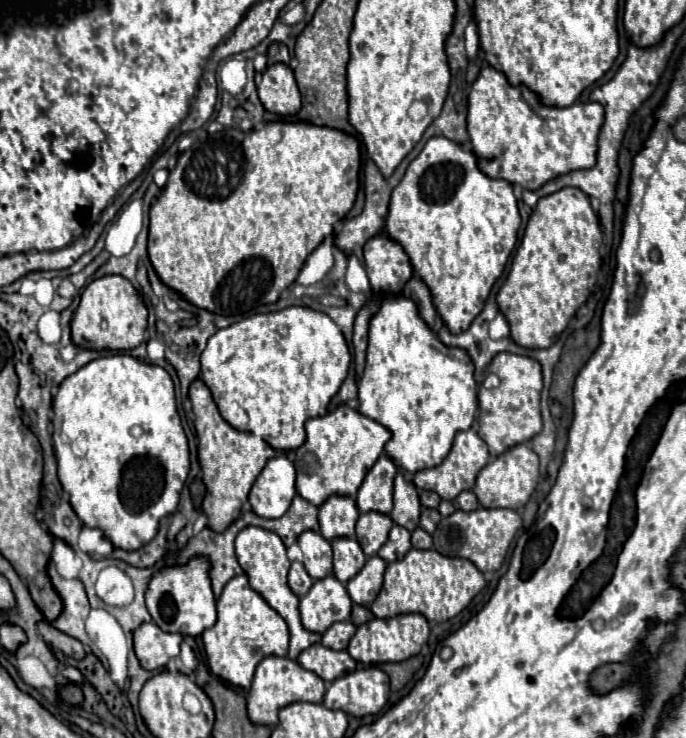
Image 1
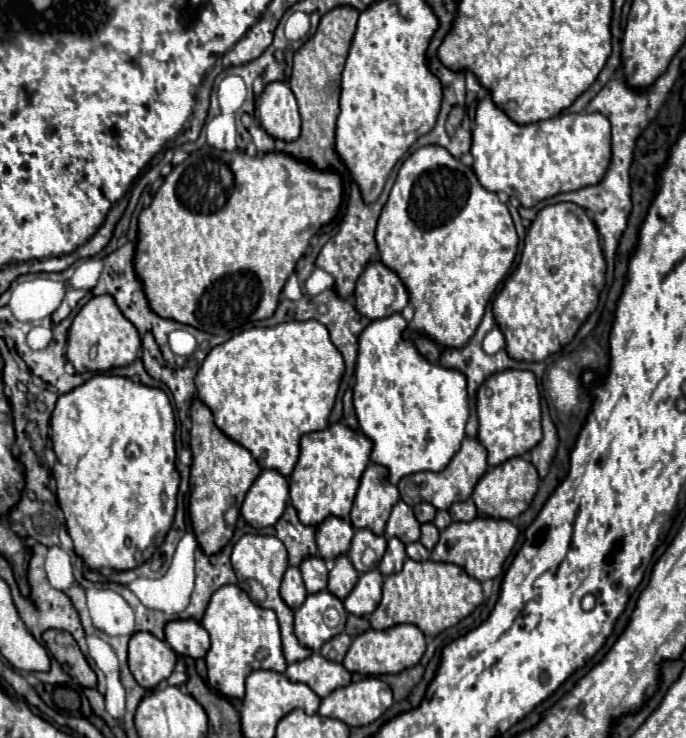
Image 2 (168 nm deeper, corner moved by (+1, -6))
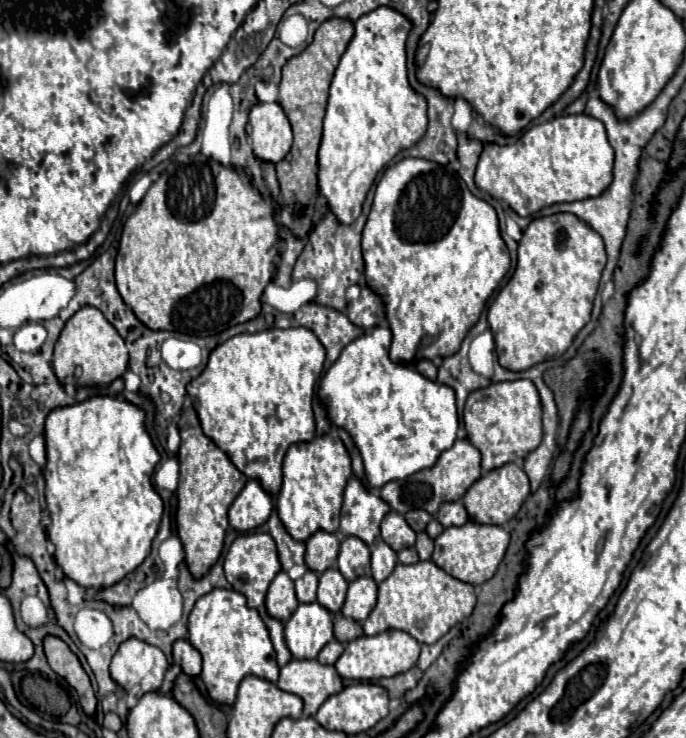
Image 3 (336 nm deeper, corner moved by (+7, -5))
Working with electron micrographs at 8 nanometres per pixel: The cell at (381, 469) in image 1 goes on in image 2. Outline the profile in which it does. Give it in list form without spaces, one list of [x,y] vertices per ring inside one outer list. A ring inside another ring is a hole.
[[[370,463],[366,467],[358,493],[356,493],[356,499],[354,499],[354,505],[352,505],[352,511],[350,511],[350,521],[356,529],[366,527],[376,535],[384,533],[386,519],[390,517],[394,503],[398,503],[398,499],[400,499],[396,485],[378,483],[376,477],[384,471],[386,469],[376,463]]]

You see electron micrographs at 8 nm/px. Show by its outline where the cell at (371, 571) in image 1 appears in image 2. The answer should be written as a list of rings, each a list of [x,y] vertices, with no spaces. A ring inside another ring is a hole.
[[[370,569],[358,577],[358,583],[344,599],[344,607],[354,615],[370,615],[382,597],[382,583],[384,577],[378,569]]]

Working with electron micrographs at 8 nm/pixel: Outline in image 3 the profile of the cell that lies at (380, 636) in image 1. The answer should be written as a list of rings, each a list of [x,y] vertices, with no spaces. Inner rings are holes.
[[[386,630],[376,636],[360,636],[352,640],[334,666],[342,678],[378,680],[378,678],[392,678],[396,674],[410,670],[412,666],[416,666],[418,656],[420,656],[420,644],[408,632]]]

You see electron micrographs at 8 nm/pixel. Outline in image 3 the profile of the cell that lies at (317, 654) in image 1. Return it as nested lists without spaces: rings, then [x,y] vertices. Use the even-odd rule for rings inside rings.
[[[290,660],[280,668],[276,686],[284,692],[296,694],[304,702],[304,716],[314,718],[318,708],[332,696],[338,694],[342,678],[334,666],[324,666],[318,660]]]

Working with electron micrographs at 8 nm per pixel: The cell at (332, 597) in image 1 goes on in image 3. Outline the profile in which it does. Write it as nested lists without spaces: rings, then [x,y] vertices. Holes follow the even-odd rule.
[[[318,602],[300,604],[284,624],[284,640],[294,658],[316,658],[334,640],[332,616]]]

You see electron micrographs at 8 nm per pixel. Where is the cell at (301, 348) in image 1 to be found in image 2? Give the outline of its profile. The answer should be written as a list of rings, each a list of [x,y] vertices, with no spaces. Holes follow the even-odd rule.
[[[314,319],[286,321],[276,327],[246,329],[226,343],[216,345],[206,355],[196,375],[196,395],[212,411],[218,429],[246,447],[260,467],[276,469],[288,477],[300,455],[300,437],[304,433],[328,427],[328,415],[334,407],[342,375],[344,359],[338,355],[334,343],[330,343],[330,335],[322,323]]]

